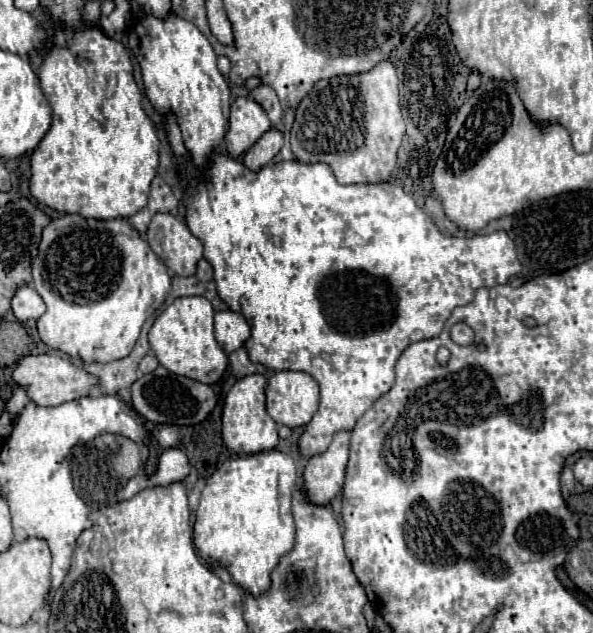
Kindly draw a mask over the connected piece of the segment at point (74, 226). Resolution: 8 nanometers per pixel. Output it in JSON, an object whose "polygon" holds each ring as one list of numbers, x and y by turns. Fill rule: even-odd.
{"polygon":[[72,214,54,218,42,230,32,276,34,288,48,306,38,320,42,342,82,362,112,362,128,356,142,324,166,302,172,288,166,264,124,218,88,220]]}

